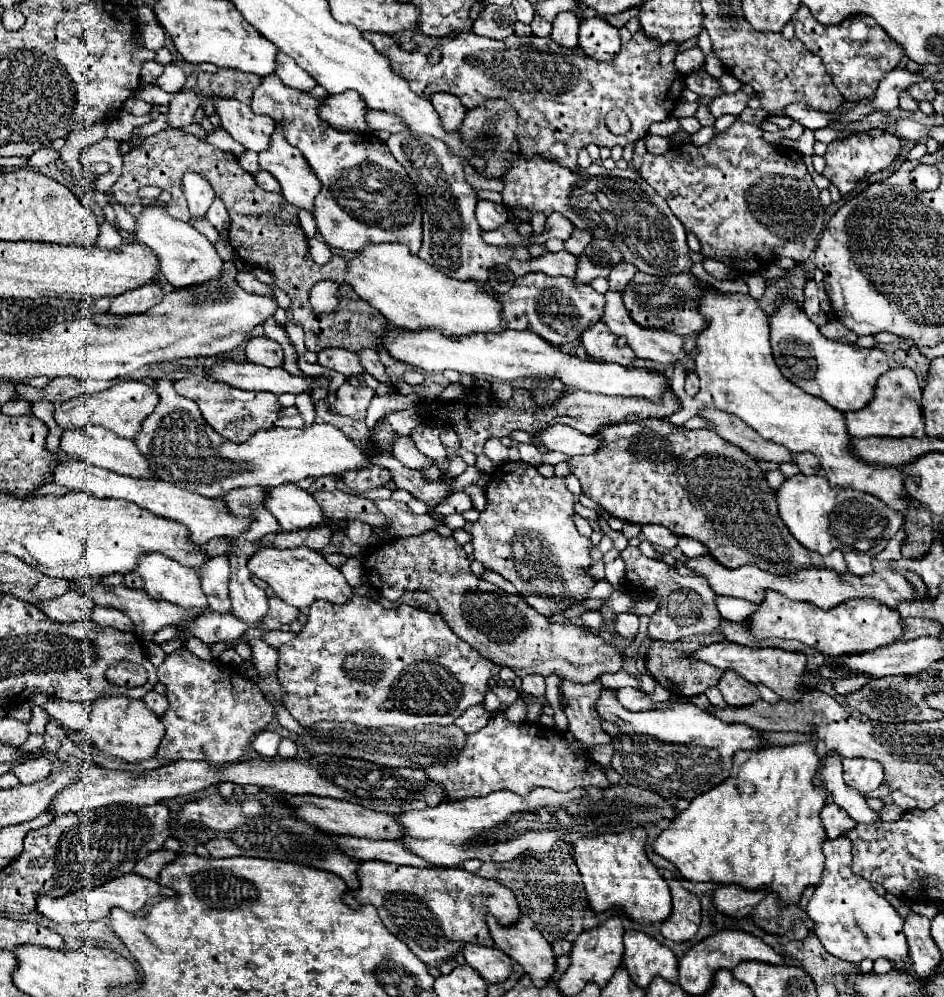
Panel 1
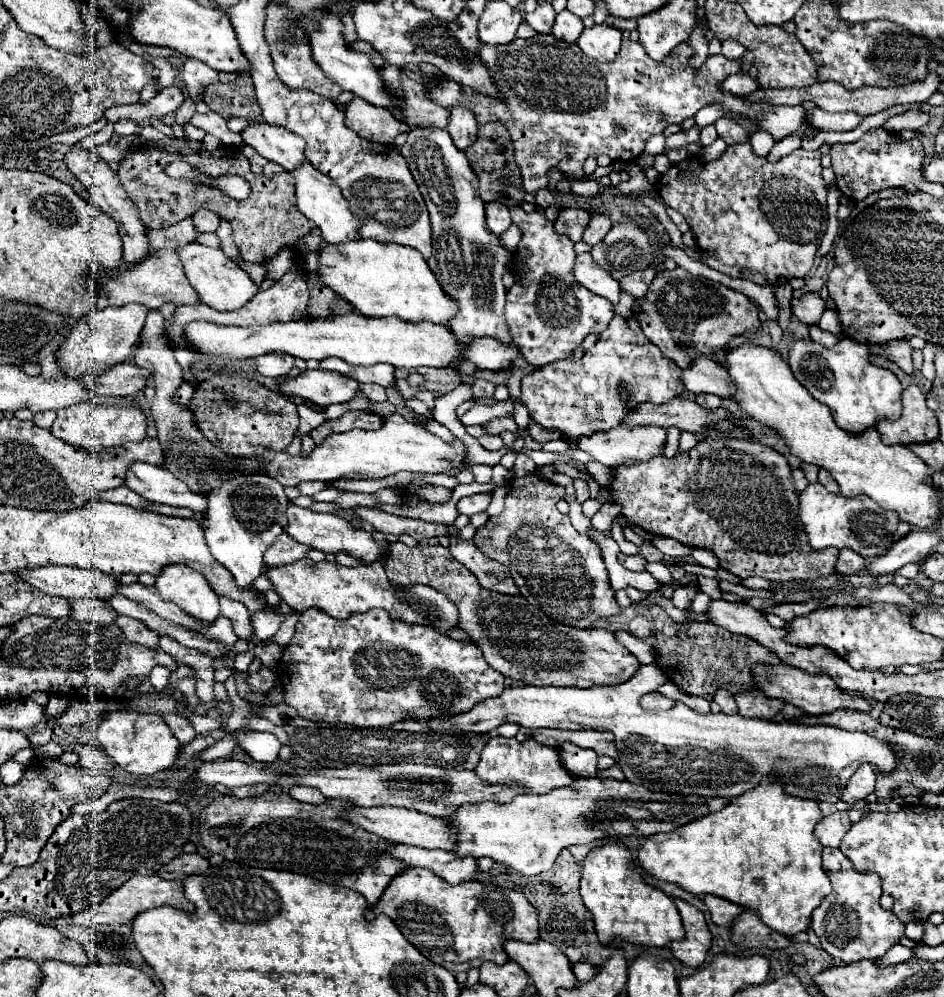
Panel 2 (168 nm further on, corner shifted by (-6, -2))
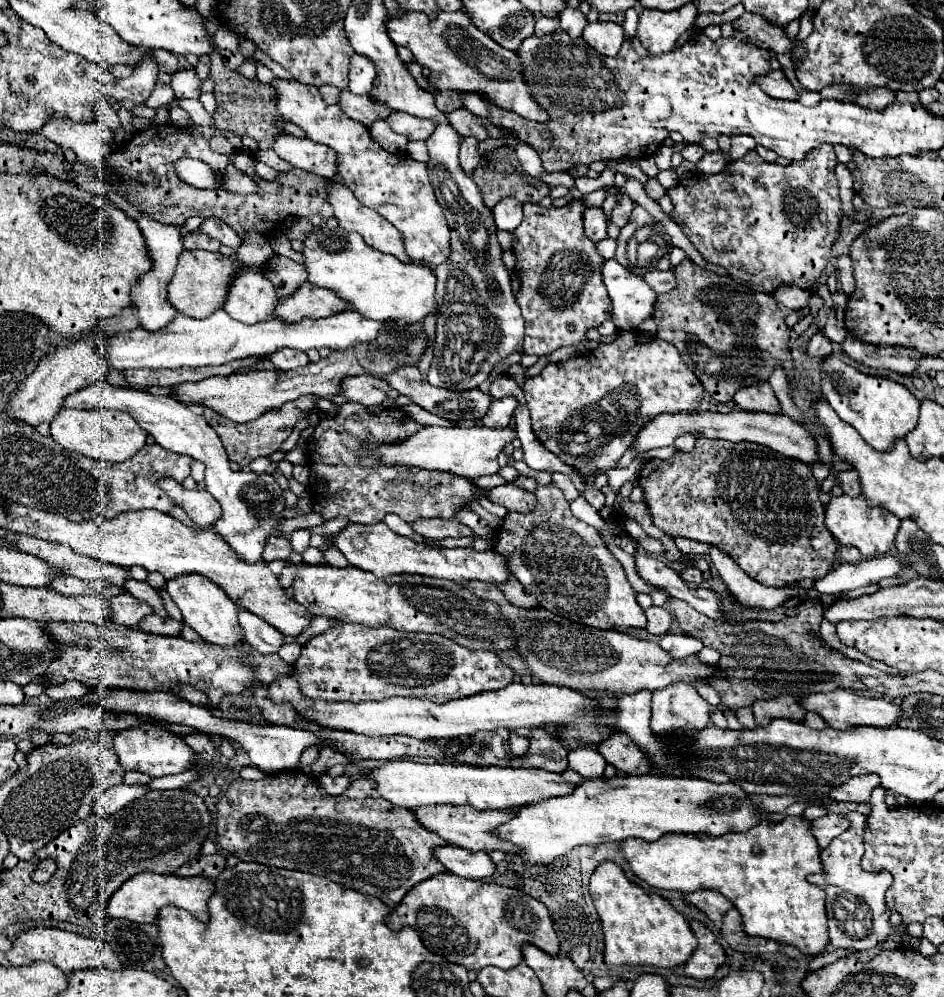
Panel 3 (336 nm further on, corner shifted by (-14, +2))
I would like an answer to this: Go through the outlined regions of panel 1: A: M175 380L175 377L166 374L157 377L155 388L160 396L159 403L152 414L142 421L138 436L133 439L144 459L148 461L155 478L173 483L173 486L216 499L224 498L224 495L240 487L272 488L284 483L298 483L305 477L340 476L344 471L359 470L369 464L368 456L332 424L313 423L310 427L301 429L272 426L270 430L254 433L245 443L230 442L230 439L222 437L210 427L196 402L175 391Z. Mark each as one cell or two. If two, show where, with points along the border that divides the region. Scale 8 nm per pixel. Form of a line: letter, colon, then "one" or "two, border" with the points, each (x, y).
A: one

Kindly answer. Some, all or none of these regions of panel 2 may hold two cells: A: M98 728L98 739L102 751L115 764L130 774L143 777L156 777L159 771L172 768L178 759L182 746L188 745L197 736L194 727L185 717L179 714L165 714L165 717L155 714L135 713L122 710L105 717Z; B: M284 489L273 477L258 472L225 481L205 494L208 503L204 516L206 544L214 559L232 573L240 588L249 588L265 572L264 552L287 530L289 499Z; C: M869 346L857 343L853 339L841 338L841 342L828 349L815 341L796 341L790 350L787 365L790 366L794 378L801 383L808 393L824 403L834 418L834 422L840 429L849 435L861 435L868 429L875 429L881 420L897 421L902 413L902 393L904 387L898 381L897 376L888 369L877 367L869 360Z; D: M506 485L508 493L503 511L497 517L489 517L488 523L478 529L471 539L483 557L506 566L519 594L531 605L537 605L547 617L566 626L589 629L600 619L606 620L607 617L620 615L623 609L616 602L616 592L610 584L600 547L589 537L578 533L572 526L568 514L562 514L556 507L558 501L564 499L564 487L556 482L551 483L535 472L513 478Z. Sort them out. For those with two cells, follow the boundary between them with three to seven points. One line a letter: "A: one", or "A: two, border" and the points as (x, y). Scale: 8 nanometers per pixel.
A: two, border (164, 718), (165, 724), (181, 746)
B: one
C: one
D: one

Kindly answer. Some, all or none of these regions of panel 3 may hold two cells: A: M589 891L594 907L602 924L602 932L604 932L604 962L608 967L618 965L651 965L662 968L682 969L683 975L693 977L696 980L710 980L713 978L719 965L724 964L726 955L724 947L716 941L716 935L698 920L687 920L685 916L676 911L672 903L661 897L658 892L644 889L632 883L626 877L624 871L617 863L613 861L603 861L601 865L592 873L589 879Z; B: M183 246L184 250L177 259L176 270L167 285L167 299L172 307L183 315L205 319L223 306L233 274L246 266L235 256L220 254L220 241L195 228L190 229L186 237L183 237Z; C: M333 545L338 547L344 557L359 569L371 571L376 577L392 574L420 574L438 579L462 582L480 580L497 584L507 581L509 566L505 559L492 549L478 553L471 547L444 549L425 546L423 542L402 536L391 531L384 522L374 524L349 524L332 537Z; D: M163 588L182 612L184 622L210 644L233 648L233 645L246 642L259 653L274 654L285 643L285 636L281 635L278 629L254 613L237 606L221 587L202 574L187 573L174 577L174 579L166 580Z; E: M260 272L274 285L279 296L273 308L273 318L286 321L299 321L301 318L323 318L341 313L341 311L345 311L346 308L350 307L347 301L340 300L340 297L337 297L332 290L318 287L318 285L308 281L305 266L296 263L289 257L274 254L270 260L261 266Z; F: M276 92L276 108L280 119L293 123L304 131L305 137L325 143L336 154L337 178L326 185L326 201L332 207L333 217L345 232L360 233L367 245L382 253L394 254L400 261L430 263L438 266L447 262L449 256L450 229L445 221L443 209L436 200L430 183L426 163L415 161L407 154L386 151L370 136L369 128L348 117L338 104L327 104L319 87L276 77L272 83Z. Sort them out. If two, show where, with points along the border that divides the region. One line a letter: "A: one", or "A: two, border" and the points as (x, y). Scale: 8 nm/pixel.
A: two, border (689, 920), (688, 924), (697, 944), (681, 968)
B: two, border (184, 249), (194, 247), (218, 252)
C: one
D: two, border (238, 606), (236, 618), (244, 641)
E: two, border (306, 280), (290, 293), (279, 296)
F: two, border (336, 179), (362, 203), (383, 216), (403, 236), (404, 252), (411, 259)

